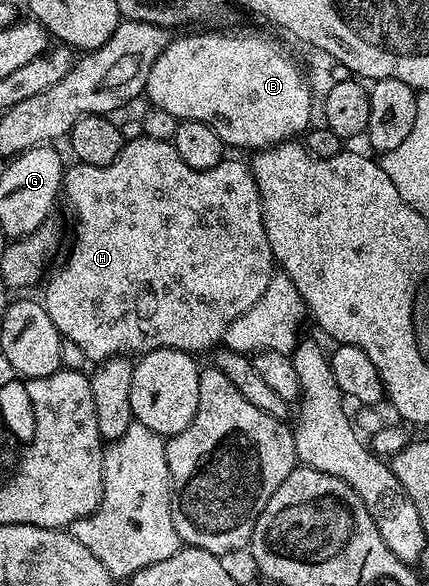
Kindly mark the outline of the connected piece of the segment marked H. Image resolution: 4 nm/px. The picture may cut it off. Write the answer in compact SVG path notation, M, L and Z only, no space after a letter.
M142 136L139 140L128 140L123 145L121 154L109 166L89 166L88 164L72 163L64 171L61 181L61 196L71 207L75 215L75 241L71 244L71 253L67 261L52 274L46 277L42 285L43 296L41 303L43 309L53 318L53 326L57 326L59 335L69 342L77 342L81 350L85 350L88 361L102 362L110 356L122 356L124 354L142 354L152 352L158 348L176 348L182 352L200 354L208 348L214 349L220 343L225 330L245 310L265 294L265 286L269 286L272 276L276 275L277 265L275 256L269 246L269 238L263 221L263 207L259 197L259 187L250 167L239 160L224 158L217 166L209 170L193 170L193 166L185 166L181 162L181 154L177 154L174 143L166 140L151 140L148 136Z

